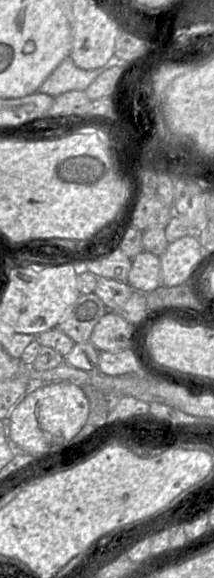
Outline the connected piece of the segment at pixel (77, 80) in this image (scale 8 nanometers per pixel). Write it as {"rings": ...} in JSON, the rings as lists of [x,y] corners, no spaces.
{"rings":[[[114,49],[114,57],[110,59],[105,65],[92,69],[92,70],[84,70],[75,65],[72,58],[67,56],[62,60],[62,62],[57,66],[57,68],[47,77],[47,79],[43,82],[43,84],[38,88],[37,92],[42,94],[47,94],[53,98],[59,96],[62,93],[68,91],[85,91],[87,87],[105,70],[115,66],[116,64],[124,64],[119,63],[115,59],[115,49]]]}

